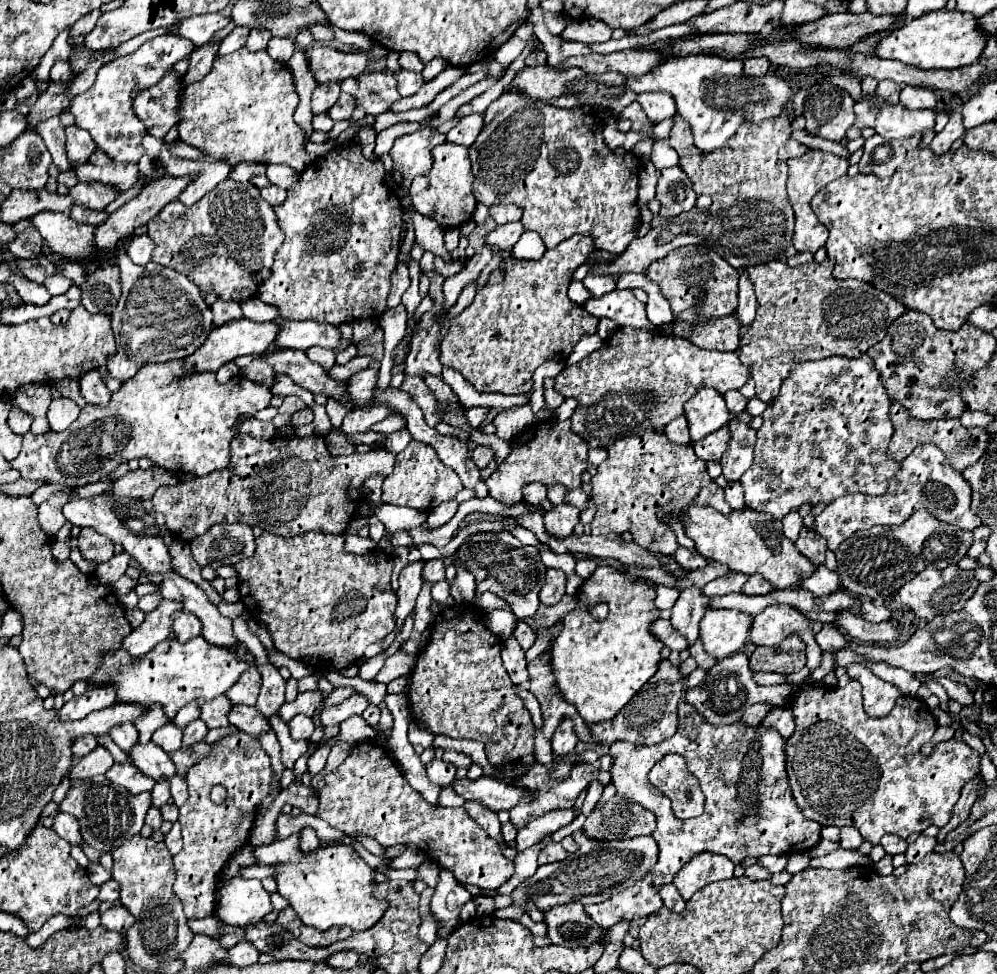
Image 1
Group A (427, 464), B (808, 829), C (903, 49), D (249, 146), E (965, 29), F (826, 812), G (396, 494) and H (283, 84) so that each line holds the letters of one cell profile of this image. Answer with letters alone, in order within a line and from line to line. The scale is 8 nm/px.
A G
B
C E
D H
F

